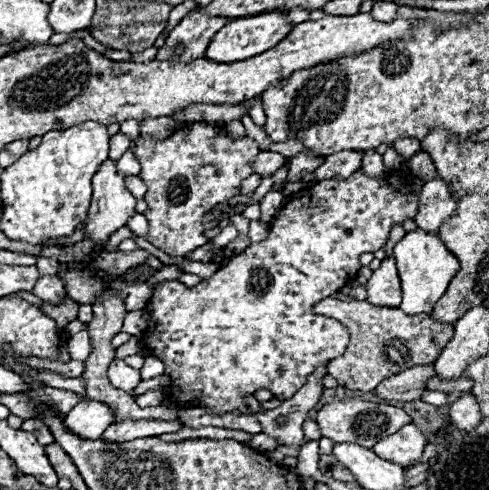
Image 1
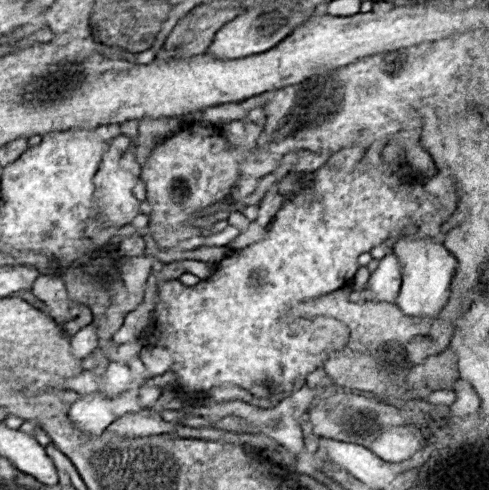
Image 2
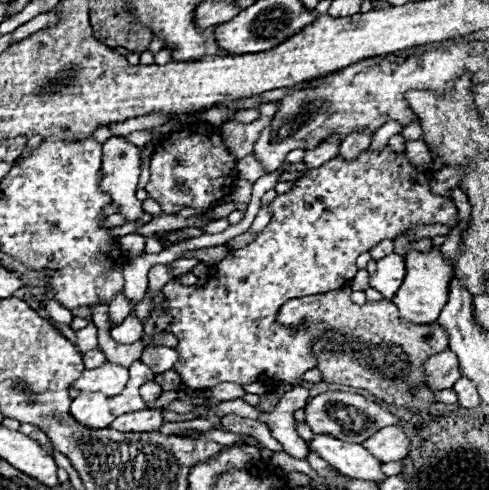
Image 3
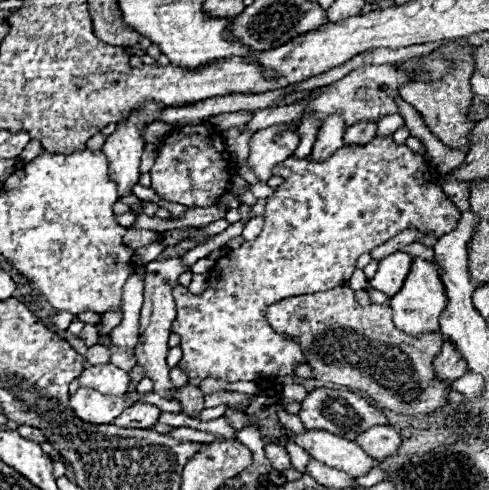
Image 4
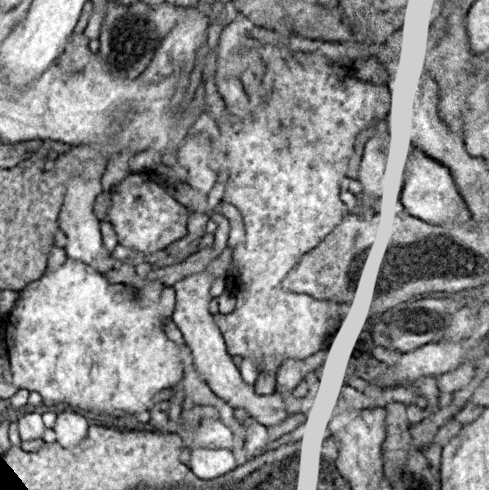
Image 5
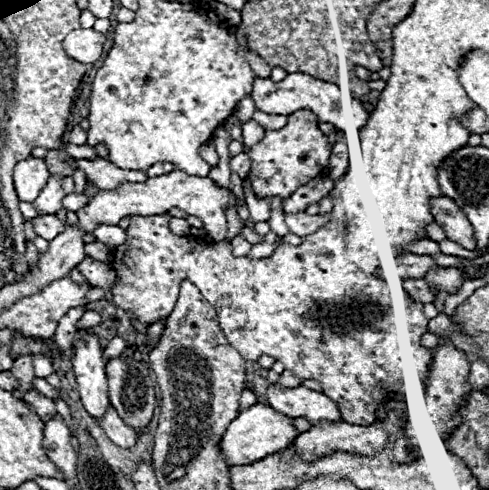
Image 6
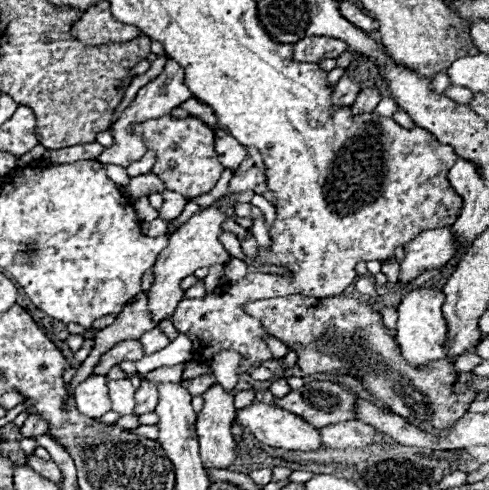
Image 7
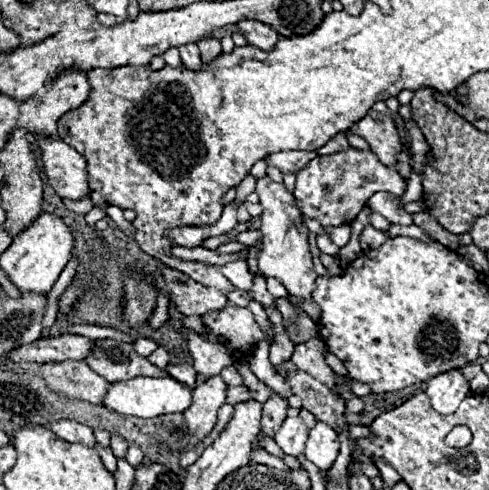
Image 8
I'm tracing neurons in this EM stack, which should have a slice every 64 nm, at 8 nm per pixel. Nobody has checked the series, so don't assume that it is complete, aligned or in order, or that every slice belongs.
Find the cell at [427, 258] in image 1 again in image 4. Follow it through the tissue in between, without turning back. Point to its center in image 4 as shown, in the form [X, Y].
[417, 308]

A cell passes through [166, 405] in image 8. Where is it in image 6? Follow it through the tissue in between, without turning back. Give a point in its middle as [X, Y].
[89, 368]

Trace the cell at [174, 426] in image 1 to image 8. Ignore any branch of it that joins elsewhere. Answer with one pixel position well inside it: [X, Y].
[275, 408]

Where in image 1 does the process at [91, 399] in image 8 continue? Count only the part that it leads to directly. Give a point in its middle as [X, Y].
[407, 445]

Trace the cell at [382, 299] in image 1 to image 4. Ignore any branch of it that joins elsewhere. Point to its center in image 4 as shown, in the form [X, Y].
[393, 271]

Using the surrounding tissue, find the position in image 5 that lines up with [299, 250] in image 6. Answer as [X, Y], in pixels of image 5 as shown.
[229, 179]

